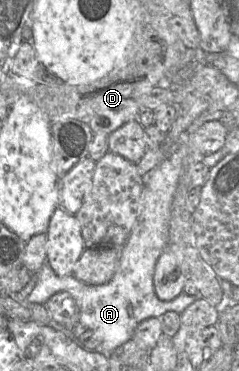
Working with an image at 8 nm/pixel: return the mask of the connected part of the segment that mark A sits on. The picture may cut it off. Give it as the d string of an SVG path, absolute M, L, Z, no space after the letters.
M187 145L179 147L154 169L142 175L144 190L141 211L126 243L119 248L120 259L113 277L105 284L88 285L73 275L58 276L48 263L44 263L36 275L36 284L28 295L26 304L42 304L59 292L70 293L78 308L78 327L89 330L85 345L88 351L99 351L105 355L129 341L137 325L150 317L160 317L168 311L181 314L196 299L196 296L181 293L169 301L160 300L154 290L153 274L157 259L168 247L171 205L178 184L181 164L187 155Z

